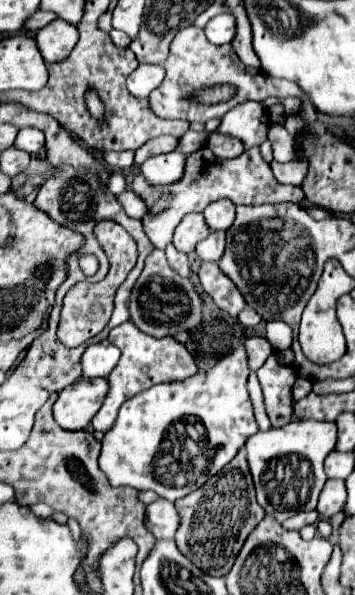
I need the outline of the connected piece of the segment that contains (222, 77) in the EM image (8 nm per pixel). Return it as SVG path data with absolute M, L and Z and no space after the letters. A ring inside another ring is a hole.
M185 27L175 35L175 39L171 43L171 53L165 63L167 63L167 65L163 65L167 69L165 81L149 95L151 109L159 117L165 117L165 119L185 119L185 121L207 123L209 119L223 117L229 109L233 109L233 105L239 105L249 99L251 101L265 101L267 97L299 97L301 101L309 101L307 93L299 85L293 85L293 81L275 79L275 77L269 77L257 69L245 67L239 61L239 57L233 53L231 45L209 43L203 29L197 29L197 27ZM217 83L237 85L237 95L231 101L219 103L219 105L193 105L193 103L185 101L187 95L201 89L203 85L217 85Z

